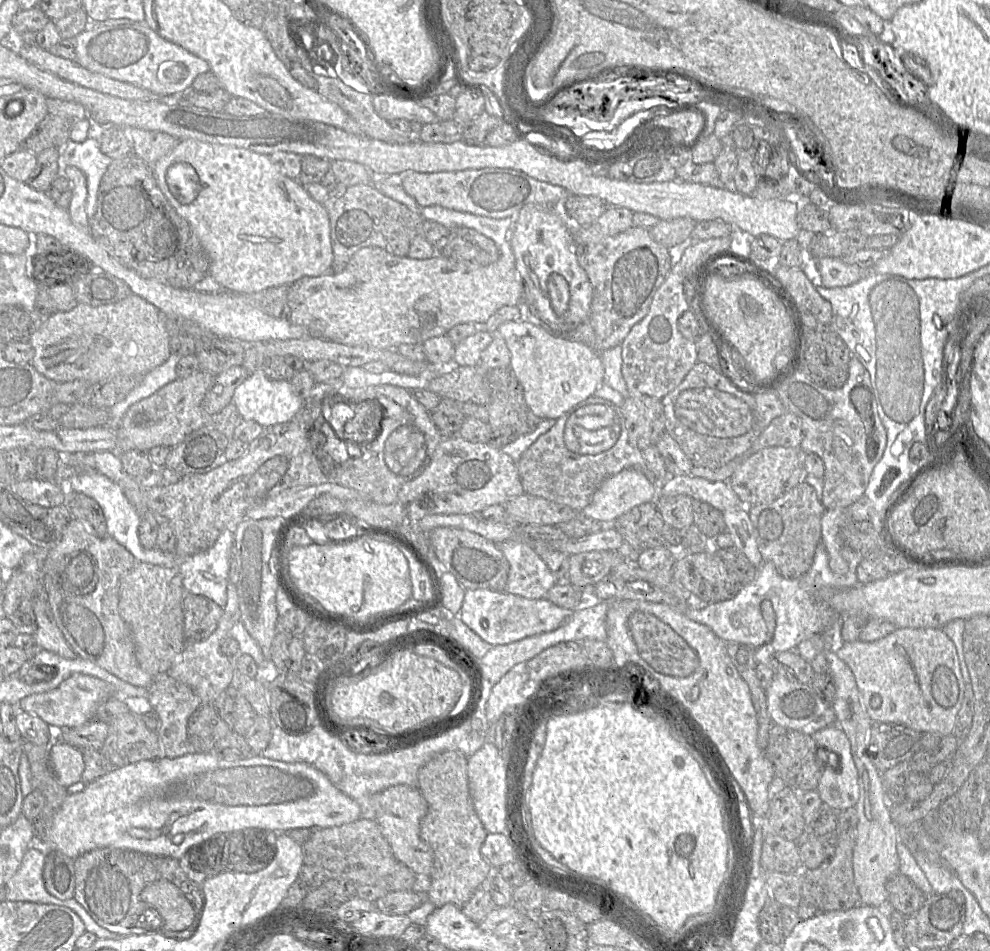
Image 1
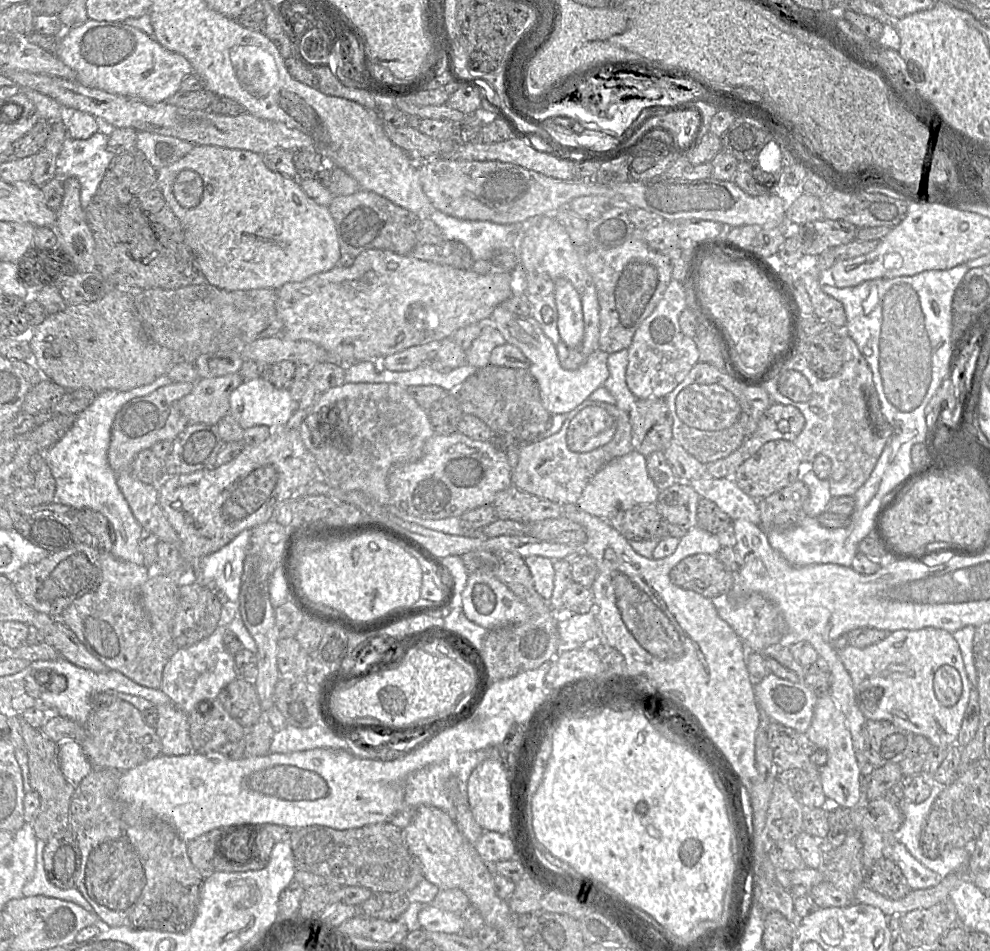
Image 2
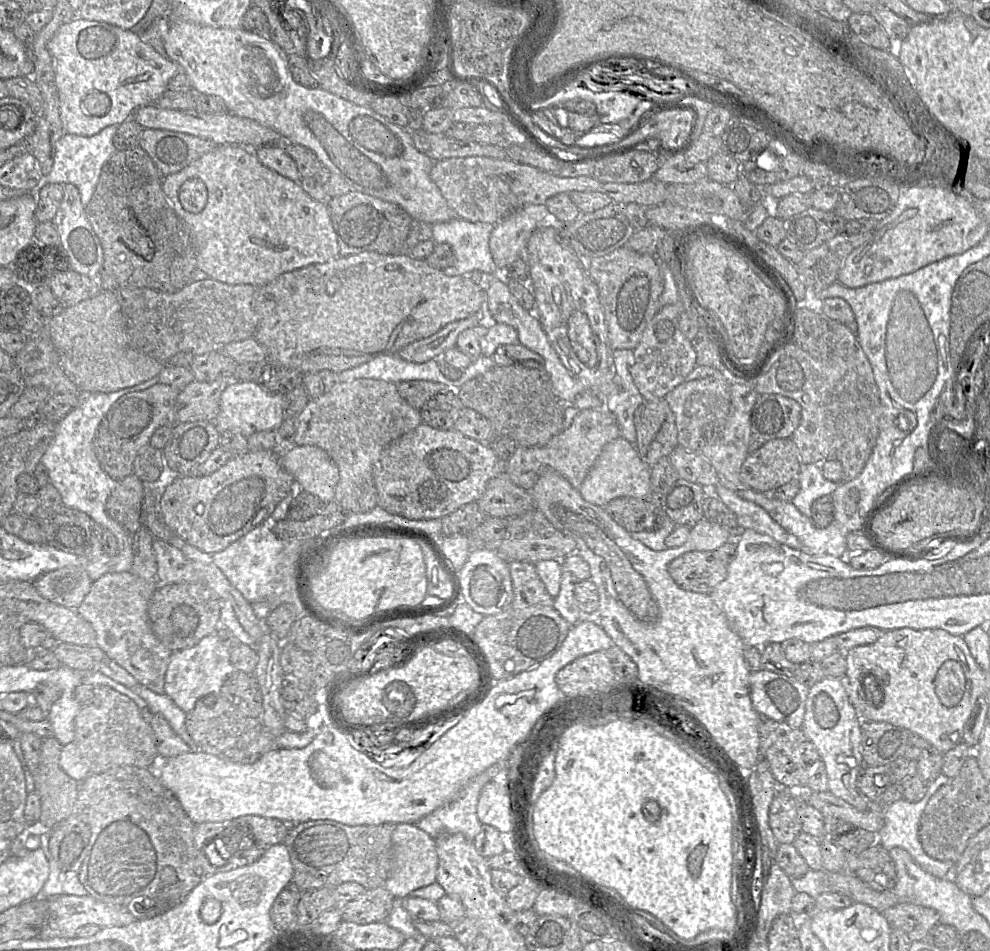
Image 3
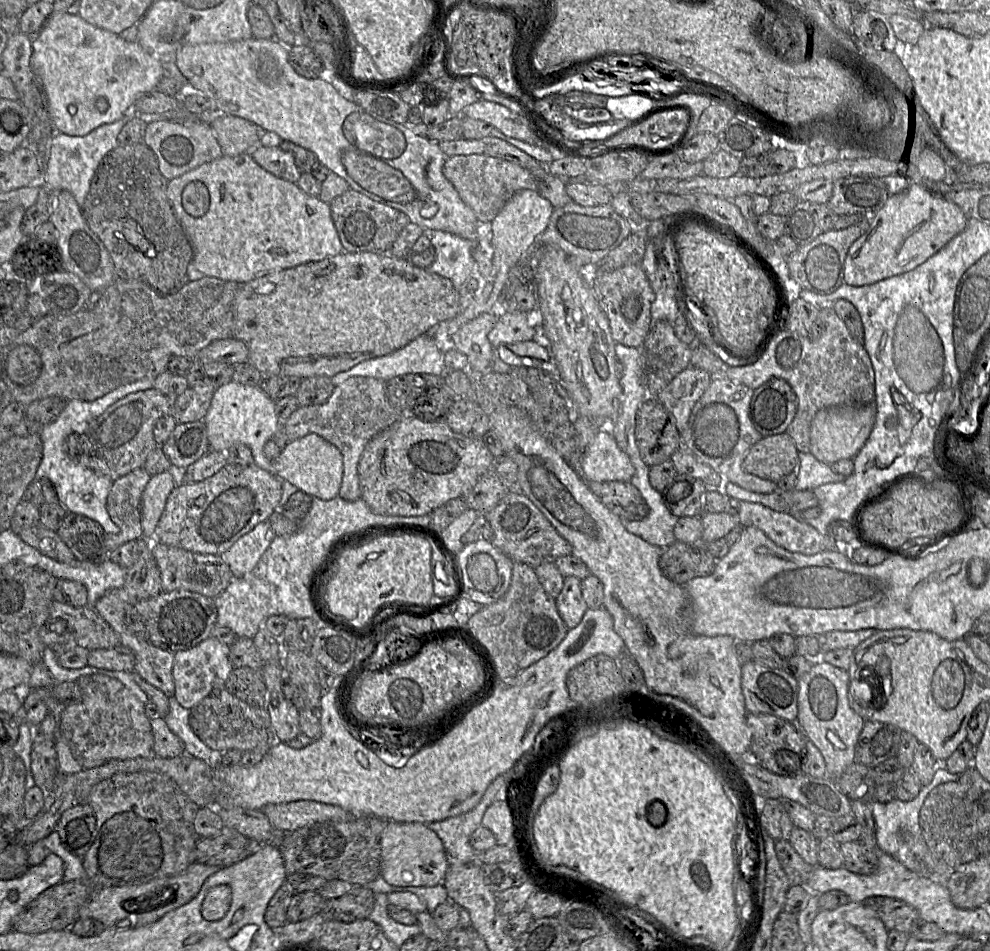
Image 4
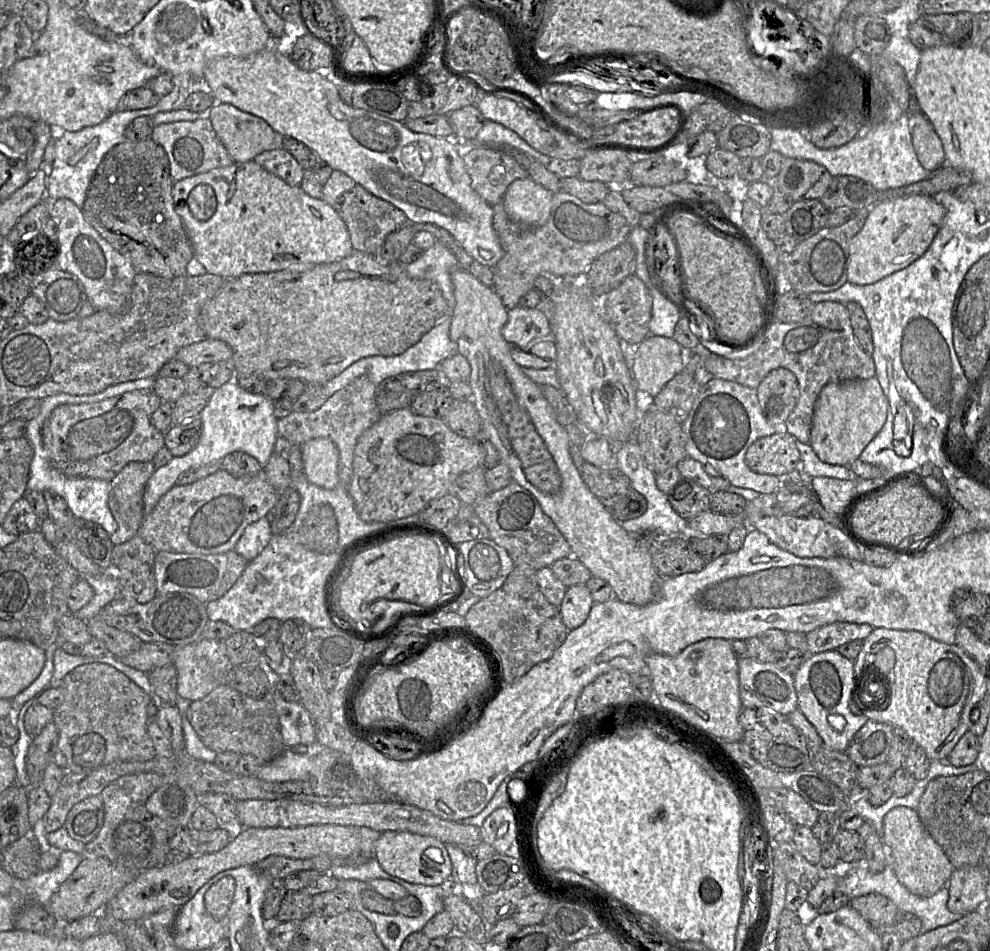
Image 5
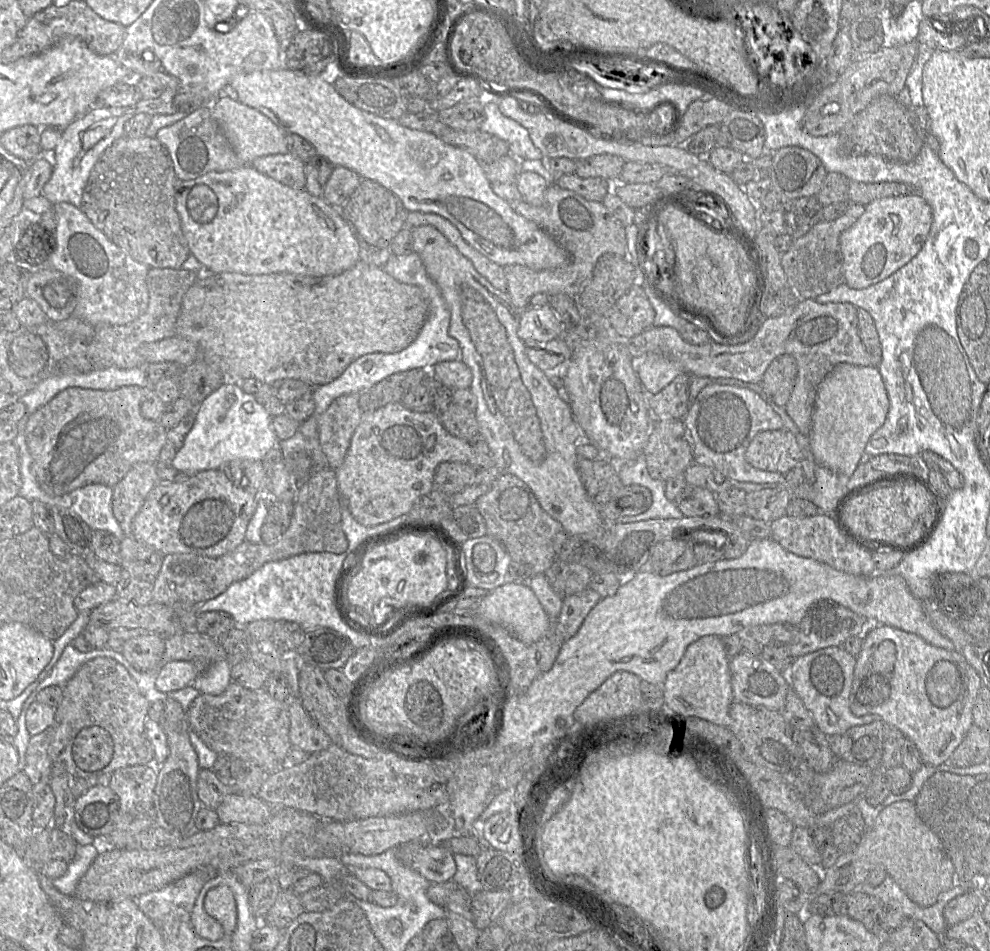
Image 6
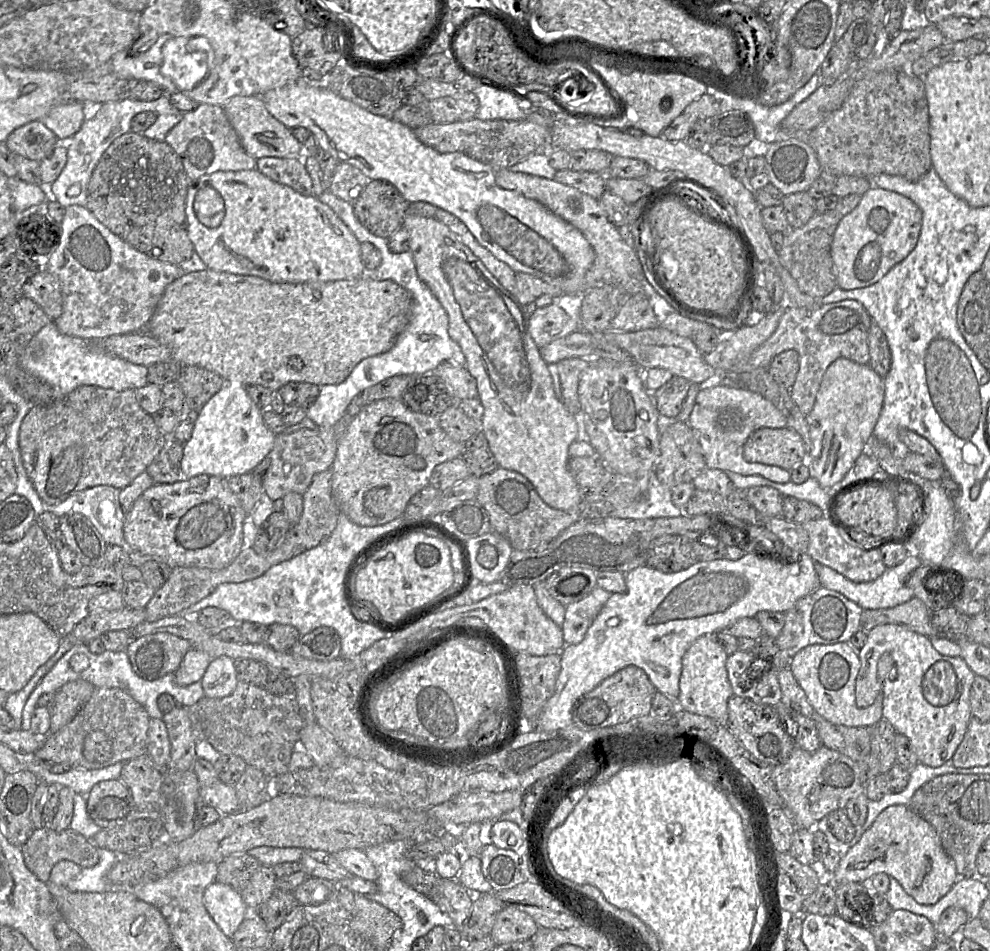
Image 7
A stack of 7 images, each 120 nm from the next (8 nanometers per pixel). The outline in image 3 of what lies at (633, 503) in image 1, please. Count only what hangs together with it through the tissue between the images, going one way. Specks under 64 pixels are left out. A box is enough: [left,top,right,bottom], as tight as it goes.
[578,436,653,507]

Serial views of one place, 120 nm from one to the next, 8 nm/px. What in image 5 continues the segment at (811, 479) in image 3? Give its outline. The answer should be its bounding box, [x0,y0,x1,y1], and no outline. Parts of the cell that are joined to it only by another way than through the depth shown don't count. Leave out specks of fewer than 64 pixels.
[796,440,853,479]

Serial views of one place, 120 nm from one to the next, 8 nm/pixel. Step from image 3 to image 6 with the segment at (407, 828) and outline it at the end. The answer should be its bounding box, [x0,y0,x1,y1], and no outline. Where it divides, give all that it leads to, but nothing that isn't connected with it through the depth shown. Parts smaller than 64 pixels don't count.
[396,841,456,883]

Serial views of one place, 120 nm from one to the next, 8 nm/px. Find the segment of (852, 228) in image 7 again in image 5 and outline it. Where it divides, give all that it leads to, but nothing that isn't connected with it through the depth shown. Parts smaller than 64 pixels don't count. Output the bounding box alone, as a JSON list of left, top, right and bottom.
[847,195,945,284]

